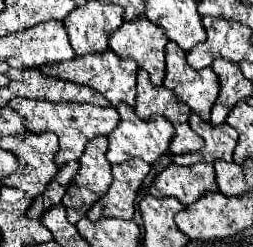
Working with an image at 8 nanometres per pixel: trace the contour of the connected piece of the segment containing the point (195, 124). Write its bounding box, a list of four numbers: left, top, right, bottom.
[189,113,237,163]

